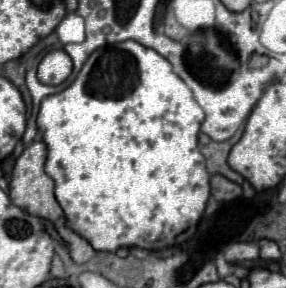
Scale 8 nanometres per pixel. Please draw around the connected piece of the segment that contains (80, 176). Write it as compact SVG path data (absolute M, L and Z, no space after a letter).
M126 40L92 52L76 80L62 92L46 96L38 112L38 130L48 150L44 168L56 184L54 194L64 208L68 228L76 228L96 252L130 246L164 250L190 240L210 196L210 174L198 148L202 122L204 110L188 86L152 48Z

